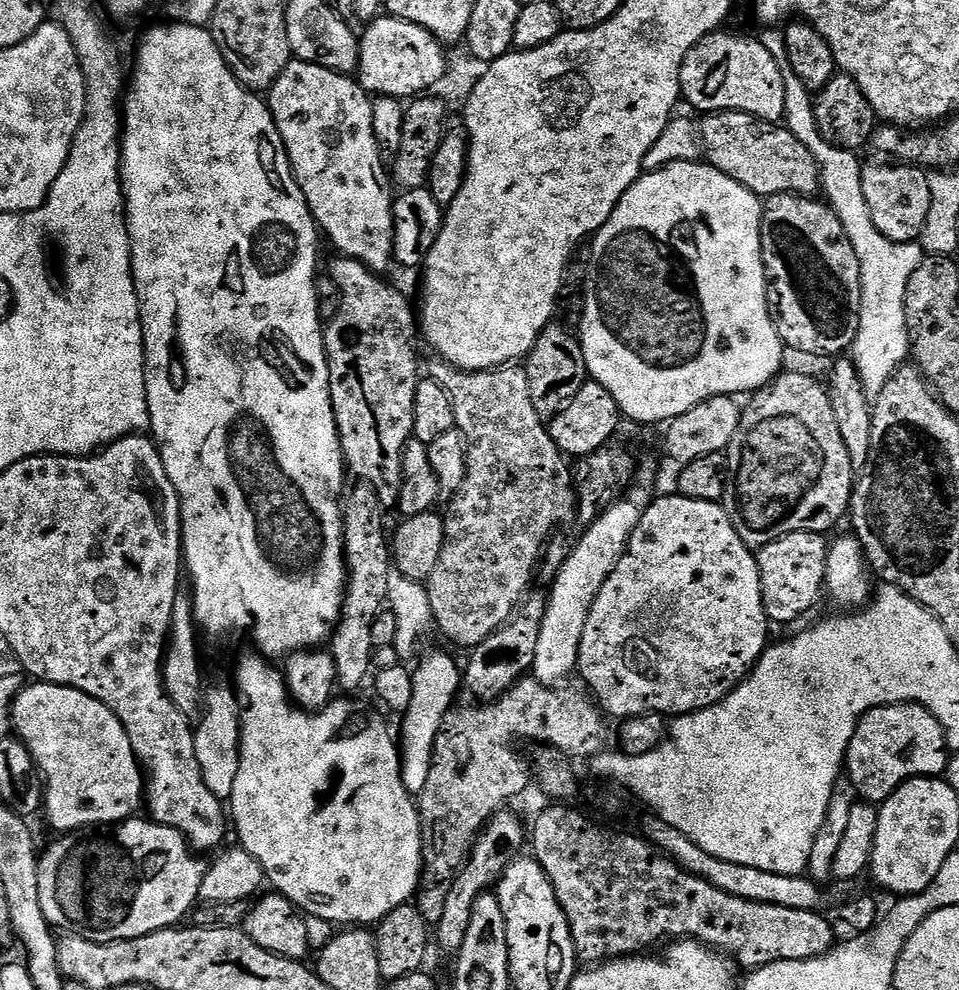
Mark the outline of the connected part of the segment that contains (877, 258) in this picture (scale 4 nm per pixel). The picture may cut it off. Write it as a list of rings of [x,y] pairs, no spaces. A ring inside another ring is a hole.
[[[789,67],[784,68],[784,85],[786,86],[786,106],[784,120],[786,127],[814,154],[816,164],[820,167],[820,186],[826,197],[828,207],[836,211],[836,217],[846,230],[846,238],[854,246],[860,263],[860,321],[858,334],[850,349],[850,359],[855,364],[861,385],[868,394],[882,391],[887,382],[909,359],[910,345],[908,327],[904,314],[906,286],[910,274],[918,270],[922,259],[919,243],[895,244],[882,234],[870,218],[870,206],[866,206],[866,194],[862,194],[861,157],[854,152],[836,148],[818,130],[813,93],[794,74]]]

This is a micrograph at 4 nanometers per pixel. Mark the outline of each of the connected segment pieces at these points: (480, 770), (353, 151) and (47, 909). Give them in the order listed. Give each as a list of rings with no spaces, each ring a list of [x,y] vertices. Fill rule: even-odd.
[[[521,678],[508,689],[509,692],[501,691],[496,700],[476,706],[480,708],[451,708],[442,718],[442,726],[434,742],[430,775],[426,777],[426,786],[418,794],[420,841],[424,851],[420,865],[420,886],[414,897],[416,909],[430,926],[439,924],[442,910],[446,910],[446,894],[450,894],[456,874],[463,869],[464,861],[472,852],[472,845],[476,843],[484,825],[507,805],[504,804],[507,800],[514,799],[519,792],[528,788],[528,768],[523,758],[512,749],[516,739],[525,736],[528,740],[549,744],[552,747],[549,749],[569,757],[591,758],[609,747],[605,717],[587,695],[579,696],[576,692],[567,692],[567,687],[543,684],[534,678]]]
[[[295,58],[289,60],[288,64],[278,74],[278,78],[273,82],[272,87],[267,89],[266,103],[268,109],[272,111],[272,120],[276,123],[278,134],[284,143],[284,149],[288,155],[288,161],[292,167],[294,178],[302,190],[302,194],[308,203],[308,209],[312,211],[312,216],[316,219],[316,227],[321,233],[328,235],[328,240],[337,248],[340,256],[348,256],[351,260],[362,262],[371,272],[384,274],[388,267],[393,267],[394,257],[392,254],[392,205],[394,203],[394,192],[390,187],[390,176],[386,171],[386,164],[382,159],[382,153],[378,142],[374,138],[374,126],[372,125],[372,101],[373,97],[364,91],[364,87],[351,75],[343,72],[335,72],[326,66],[311,64],[305,60]]]
[[[129,818],[121,820],[119,824],[113,825],[112,832],[114,835],[104,834],[103,829],[89,829],[82,833],[64,834],[49,846],[48,849],[43,849],[40,861],[40,901],[42,902],[42,914],[46,914],[48,923],[53,929],[59,930],[64,934],[73,936],[87,936],[89,940],[105,944],[106,942],[114,942],[115,940],[129,940],[130,938],[142,938],[146,934],[154,934],[163,928],[170,928],[181,923],[180,920],[184,915],[186,917],[197,907],[200,900],[200,887],[202,886],[202,878],[206,871],[205,865],[200,865],[201,857],[194,854],[184,835],[178,830],[174,830],[165,824],[157,824],[151,818]]]

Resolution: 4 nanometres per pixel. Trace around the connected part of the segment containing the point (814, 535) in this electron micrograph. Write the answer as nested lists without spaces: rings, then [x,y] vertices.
[[[795,532],[786,534],[774,542],[764,545],[755,553],[756,565],[760,571],[760,593],[764,595],[764,609],[769,621],[776,624],[792,624],[799,616],[804,616],[816,604],[820,592],[825,591],[824,575],[828,561],[829,541],[818,532]]]

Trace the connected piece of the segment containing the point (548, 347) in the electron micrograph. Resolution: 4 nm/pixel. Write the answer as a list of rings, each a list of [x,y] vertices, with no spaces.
[[[549,324],[542,330],[542,334],[538,334],[523,365],[524,373],[528,376],[534,410],[538,410],[541,418],[551,418],[560,413],[565,404],[574,398],[574,394],[578,394],[578,390],[582,390],[582,386],[589,379],[586,358],[579,339],[573,333],[571,336],[566,329],[559,328],[558,324]]]

